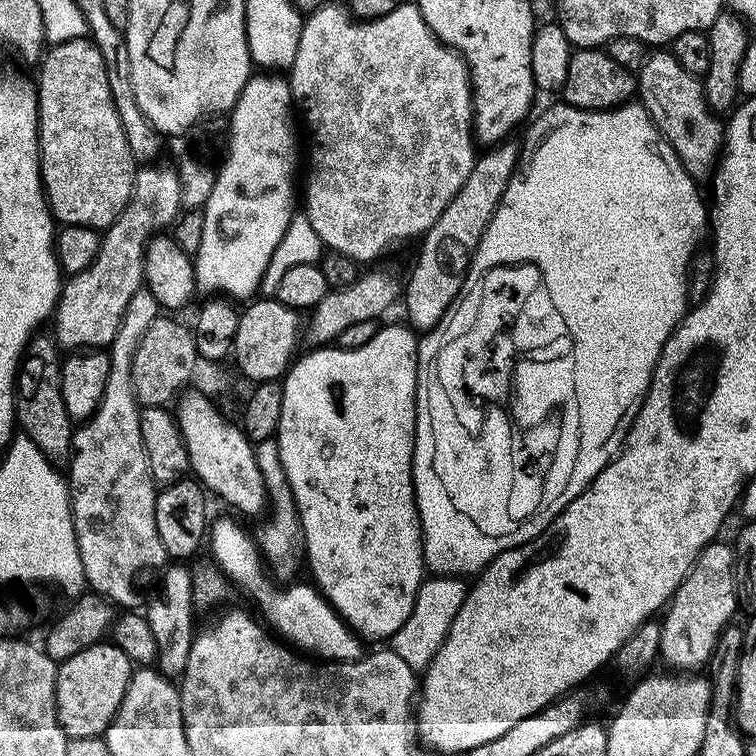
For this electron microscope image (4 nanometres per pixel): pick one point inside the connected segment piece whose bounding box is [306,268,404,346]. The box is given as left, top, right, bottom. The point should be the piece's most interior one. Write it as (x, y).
(365, 299)

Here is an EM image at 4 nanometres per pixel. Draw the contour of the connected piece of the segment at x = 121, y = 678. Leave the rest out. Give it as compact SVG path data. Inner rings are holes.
M115 642L95 644L82 650L82 654L74 654L74 658L59 661L56 670L56 713L61 726L64 727L64 733L69 738L103 737L122 706L126 686L130 682L133 671L132 659L122 654L122 650Z

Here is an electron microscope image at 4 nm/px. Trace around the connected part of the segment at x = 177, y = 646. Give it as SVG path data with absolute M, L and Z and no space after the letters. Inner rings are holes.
M172 562L159 573L160 589L156 597L148 604L146 615L150 622L150 631L158 642L158 658L155 667L163 676L179 678L186 670L186 662L190 662L190 646L192 637L198 631L196 612L198 605L192 589L193 569L184 562Z

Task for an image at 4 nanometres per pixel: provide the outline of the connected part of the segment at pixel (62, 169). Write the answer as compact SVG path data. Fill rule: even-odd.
M74 38L70 42L62 42L61 44L53 44L45 51L39 65L40 80L35 81L36 85L36 105L40 113L38 114L38 134L40 135L40 176L44 180L44 197L48 199L48 207L52 209L53 217L61 225L73 224L74 226L86 226L87 228L95 228L97 230L106 230L118 217L122 214L122 210L128 204L128 199L132 197L132 184L136 180L136 173L138 171L137 161L134 159L134 154L130 150L130 146L126 142L126 134L122 130L122 122L118 122L118 110L114 110L114 98L110 98L110 82L106 80L106 62L102 62L102 54L98 54L98 46L92 43L88 38Z

